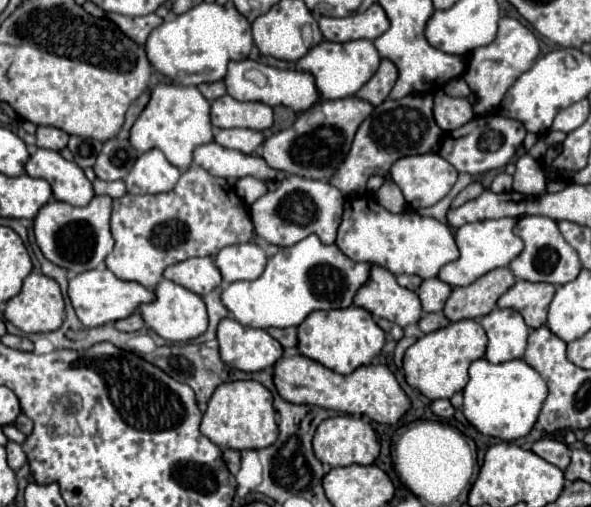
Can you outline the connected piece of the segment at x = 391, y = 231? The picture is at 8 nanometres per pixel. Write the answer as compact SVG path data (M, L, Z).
M371 193L363 197L351 197L345 201L343 223L337 233L339 249L347 253L353 261L367 261L389 269L393 275L413 273L421 279L437 277L439 269L459 257L455 237L447 225L433 217L421 217L417 213L405 211L399 215L387 213Z

